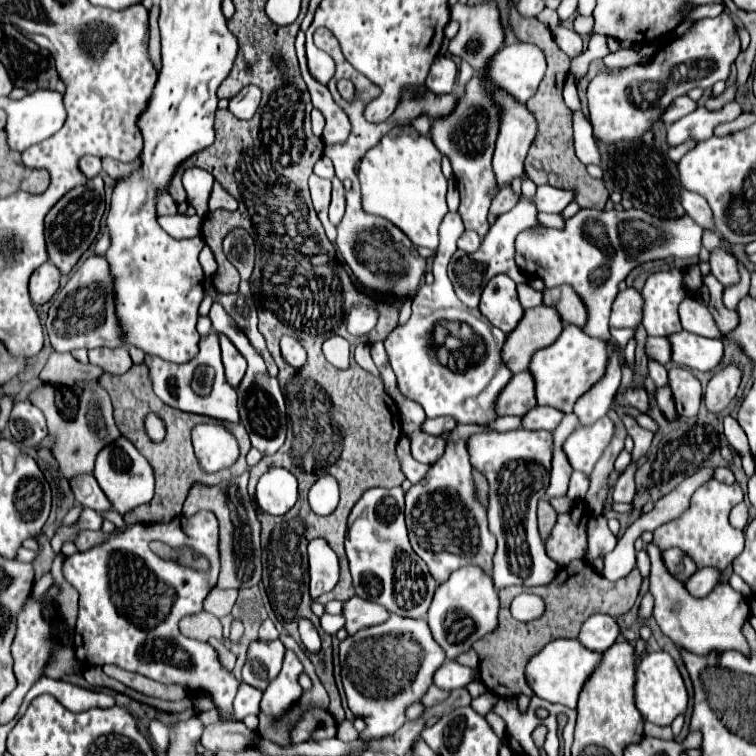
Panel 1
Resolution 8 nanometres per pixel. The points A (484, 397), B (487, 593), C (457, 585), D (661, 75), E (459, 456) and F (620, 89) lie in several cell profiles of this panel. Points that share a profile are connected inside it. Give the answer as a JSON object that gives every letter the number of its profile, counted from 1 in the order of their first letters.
{"A":1,"B":2,"C":2,"D":3,"E":4,"F":3}

